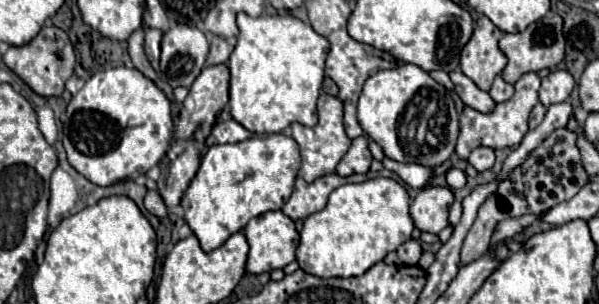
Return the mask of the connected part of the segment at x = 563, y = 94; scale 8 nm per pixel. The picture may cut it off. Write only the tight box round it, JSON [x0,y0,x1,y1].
[539,69,575,107]

